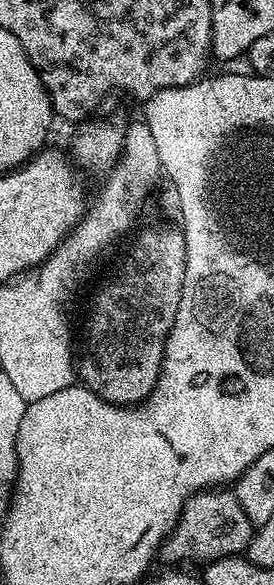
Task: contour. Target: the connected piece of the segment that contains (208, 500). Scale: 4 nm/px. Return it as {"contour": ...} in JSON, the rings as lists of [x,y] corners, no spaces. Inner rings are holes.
{"contour":[[[210,488],[193,495],[185,502],[181,518],[173,527],[159,551],[160,561],[201,562],[208,564],[220,558],[232,558],[246,553],[253,539],[253,521],[245,515],[236,493],[229,488]]]}

